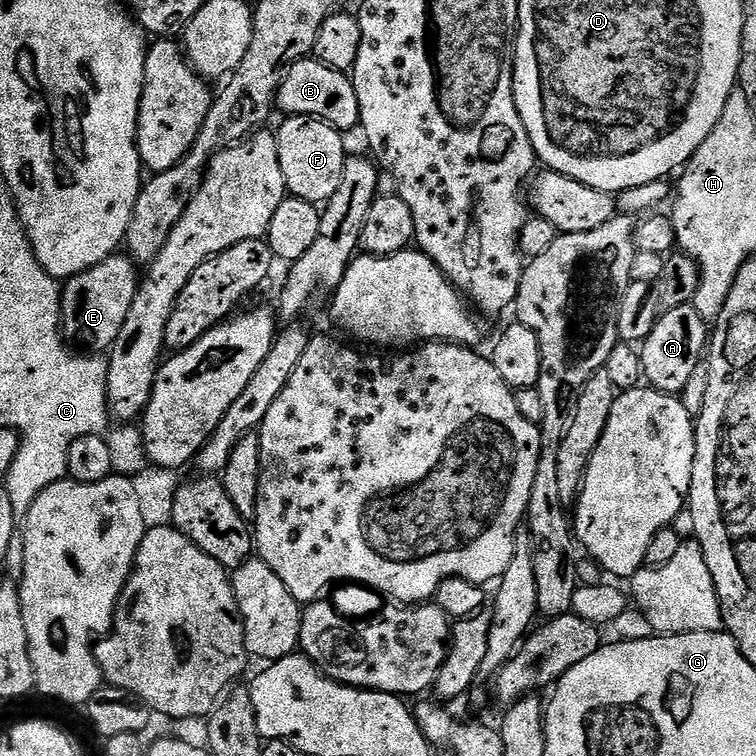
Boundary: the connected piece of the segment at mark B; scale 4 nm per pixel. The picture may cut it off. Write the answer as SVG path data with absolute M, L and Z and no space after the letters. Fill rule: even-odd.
M305 58L294 62L282 78L282 86L276 95L275 107L284 111L285 117L314 116L318 120L327 120L341 134L348 134L360 122L358 94L352 85L352 77L347 72L339 72L315 58Z

